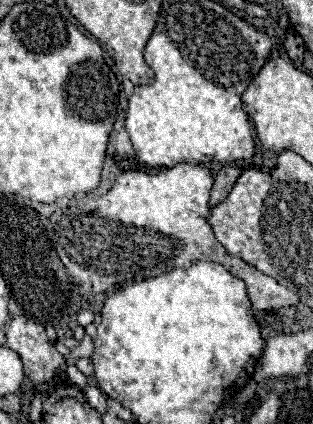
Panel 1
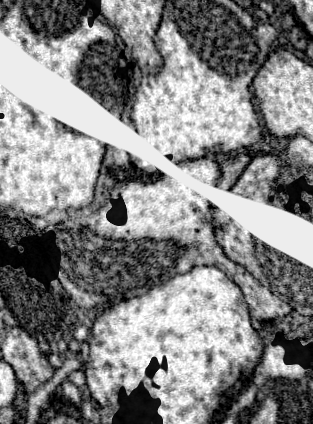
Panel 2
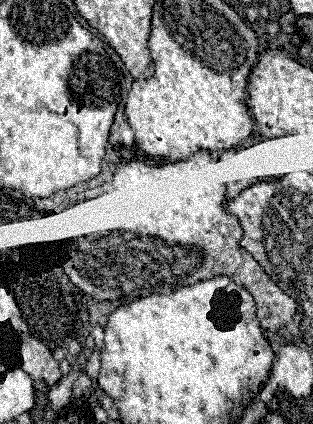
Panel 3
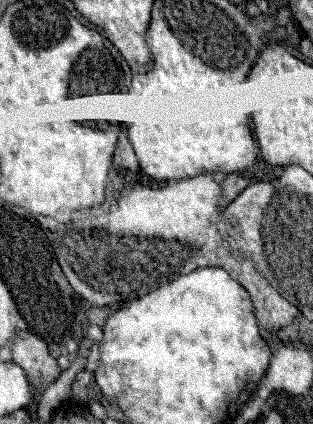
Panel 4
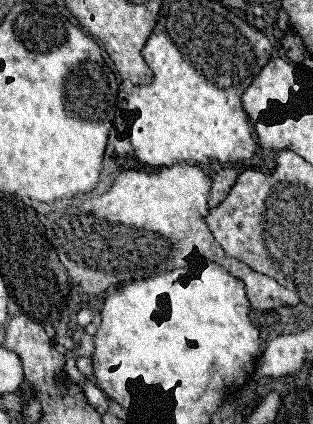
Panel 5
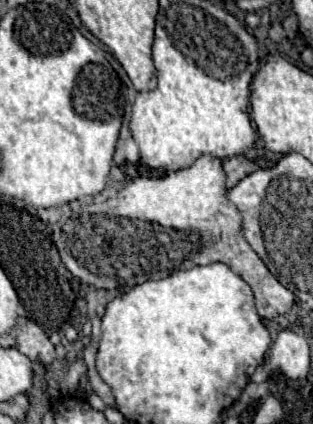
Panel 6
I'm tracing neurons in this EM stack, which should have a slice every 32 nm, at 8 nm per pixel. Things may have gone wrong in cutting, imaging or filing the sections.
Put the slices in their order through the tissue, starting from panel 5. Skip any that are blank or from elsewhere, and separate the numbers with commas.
5, 1, 2, 4, 3, 6

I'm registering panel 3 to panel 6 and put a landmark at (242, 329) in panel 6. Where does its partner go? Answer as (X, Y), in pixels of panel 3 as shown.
(246, 345)

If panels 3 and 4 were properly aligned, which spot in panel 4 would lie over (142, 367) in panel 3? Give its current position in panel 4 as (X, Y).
(140, 364)

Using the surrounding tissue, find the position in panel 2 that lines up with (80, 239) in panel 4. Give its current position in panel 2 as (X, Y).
(69, 239)

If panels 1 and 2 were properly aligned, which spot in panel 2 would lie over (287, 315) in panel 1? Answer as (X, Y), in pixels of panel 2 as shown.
(282, 323)

